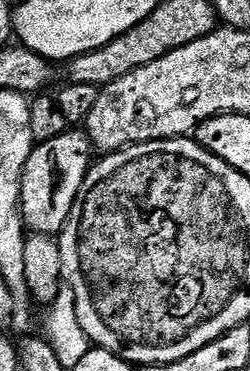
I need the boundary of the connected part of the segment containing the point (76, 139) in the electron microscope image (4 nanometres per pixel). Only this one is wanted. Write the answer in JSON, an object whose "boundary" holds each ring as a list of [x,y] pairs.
{"boundary":[[[81,130],[70,131],[34,147],[31,158],[27,158],[21,183],[21,216],[30,233],[57,234],[65,227],[85,181],[85,173],[91,167],[89,152],[89,138]]]}

